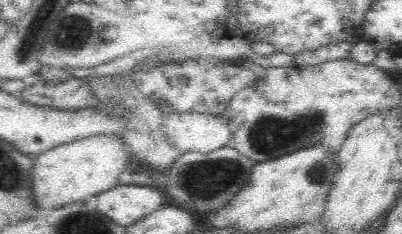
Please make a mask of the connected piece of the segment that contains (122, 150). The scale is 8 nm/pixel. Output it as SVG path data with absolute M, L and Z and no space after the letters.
M92 136L44 152L32 164L32 194L36 208L56 209L93 200L100 192L119 185L118 176L131 165L128 160L126 146L116 136Z

